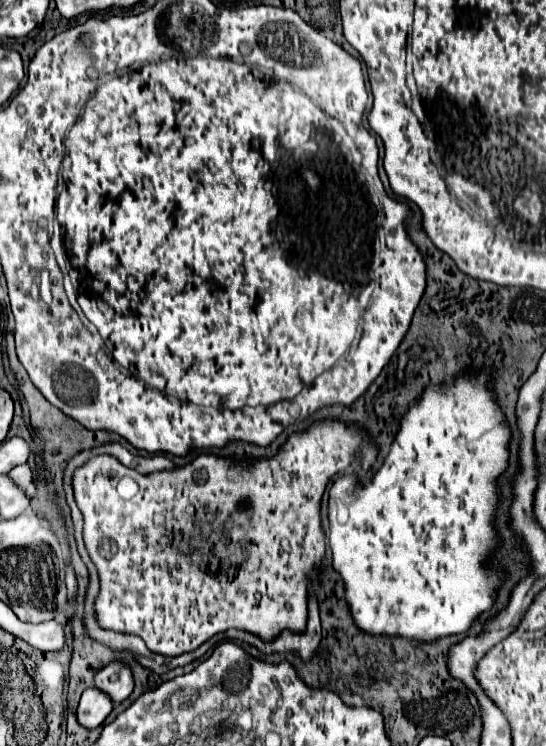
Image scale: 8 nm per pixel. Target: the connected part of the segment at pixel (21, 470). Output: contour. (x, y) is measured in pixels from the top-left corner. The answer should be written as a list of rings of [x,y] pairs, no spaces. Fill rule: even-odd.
[[[21,464],[21,466],[15,466],[9,474],[7,474],[21,490],[25,490],[31,482],[33,482],[33,474],[31,474],[31,470],[29,470],[29,466],[27,464]]]

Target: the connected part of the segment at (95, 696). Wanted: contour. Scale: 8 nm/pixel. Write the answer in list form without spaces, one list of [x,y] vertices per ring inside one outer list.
[[[87,688],[77,706],[77,722],[79,726],[93,730],[103,724],[103,720],[109,716],[111,710],[113,710],[113,704],[111,700],[107,700],[107,696],[95,692],[95,688]]]

